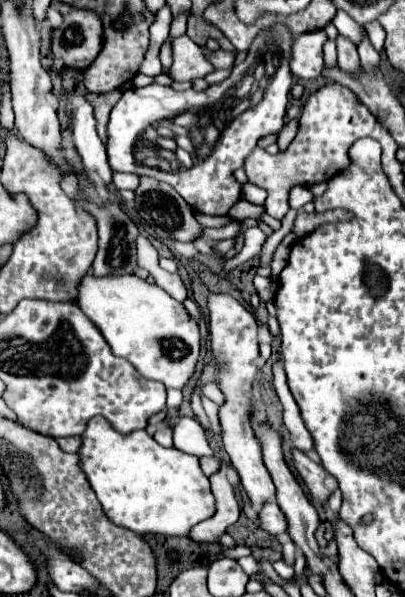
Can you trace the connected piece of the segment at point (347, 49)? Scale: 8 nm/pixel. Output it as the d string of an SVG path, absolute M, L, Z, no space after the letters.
M342 35L338 37L336 45L338 45L338 67L346 69L346 73L354 73L354 69L360 69L360 59L358 59L356 45L350 43Z

